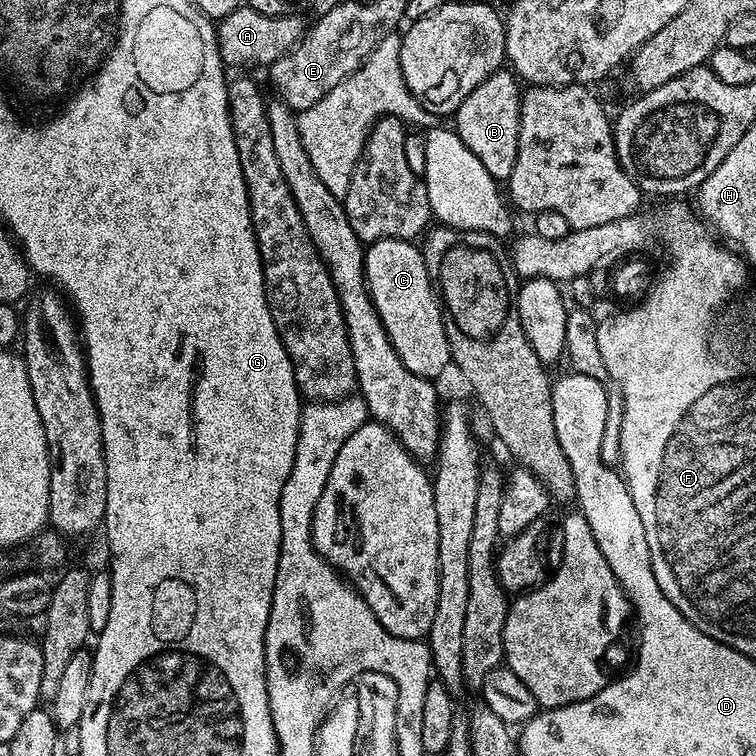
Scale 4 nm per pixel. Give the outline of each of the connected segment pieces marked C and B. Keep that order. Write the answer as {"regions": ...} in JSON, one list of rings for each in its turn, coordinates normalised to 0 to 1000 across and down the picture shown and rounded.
{"regions":[[[[501,317],[485,324],[481,336],[481,370],[487,374],[492,402],[500,410],[500,421],[505,423],[505,431],[521,463],[526,463],[526,474],[532,474],[532,484],[537,484],[537,489],[548,495],[567,500],[578,500],[595,487],[598,470],[582,414],[582,398],[574,372],[566,364],[566,348],[561,344],[560,332],[544,317]]],[[[663,93],[648,98],[643,108],[627,114],[627,119],[622,119],[611,140],[606,140],[601,149],[601,171],[606,183],[643,220],[657,241],[672,239],[685,209],[689,126],[689,107],[676,94]]]]}

